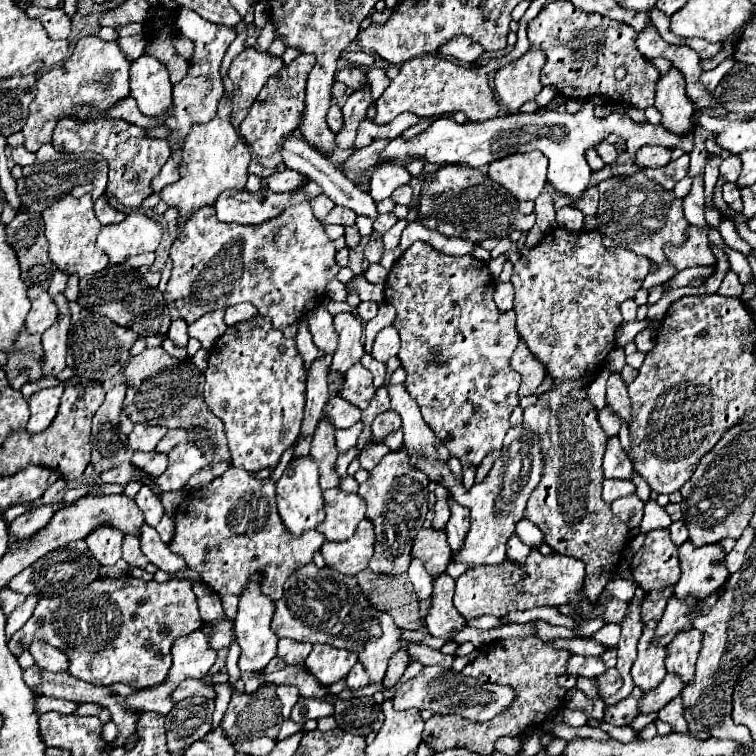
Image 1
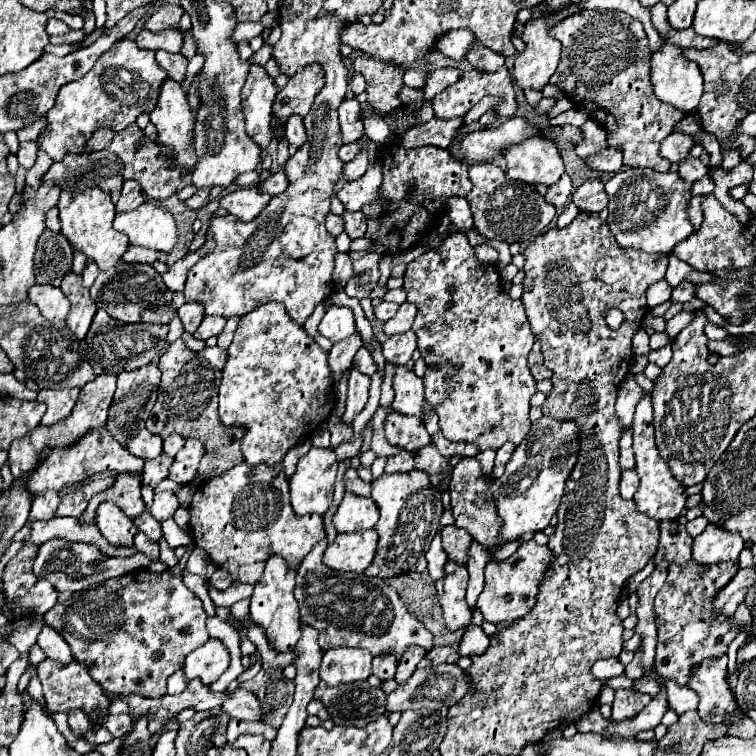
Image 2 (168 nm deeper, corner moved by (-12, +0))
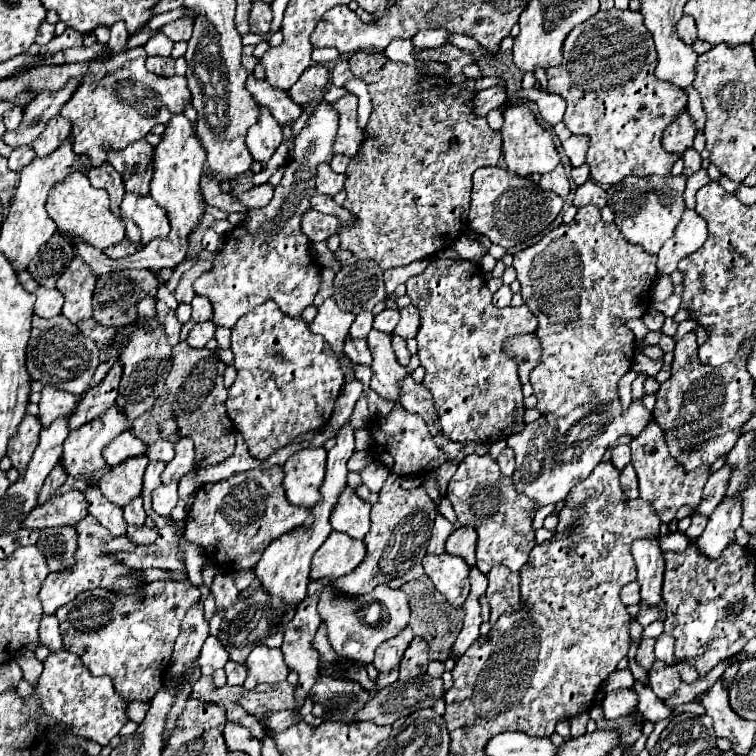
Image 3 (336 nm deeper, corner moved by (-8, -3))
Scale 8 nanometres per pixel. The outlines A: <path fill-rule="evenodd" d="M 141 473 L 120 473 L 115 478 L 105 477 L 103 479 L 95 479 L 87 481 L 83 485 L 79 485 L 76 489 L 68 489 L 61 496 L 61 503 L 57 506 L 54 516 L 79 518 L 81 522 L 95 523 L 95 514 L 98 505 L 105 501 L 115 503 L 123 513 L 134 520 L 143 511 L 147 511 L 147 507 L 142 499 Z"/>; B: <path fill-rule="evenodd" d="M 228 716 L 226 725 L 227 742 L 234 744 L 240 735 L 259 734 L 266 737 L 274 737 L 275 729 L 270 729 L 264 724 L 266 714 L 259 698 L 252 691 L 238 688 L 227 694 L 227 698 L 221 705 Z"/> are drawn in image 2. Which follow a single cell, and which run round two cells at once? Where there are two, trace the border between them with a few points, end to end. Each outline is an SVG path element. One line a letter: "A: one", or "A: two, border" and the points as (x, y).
A: two, border (115, 477), (114, 482), (110, 486), (91, 498), (82, 514), (78, 517)
B: two, border (228, 718), (235, 717), (262, 722)

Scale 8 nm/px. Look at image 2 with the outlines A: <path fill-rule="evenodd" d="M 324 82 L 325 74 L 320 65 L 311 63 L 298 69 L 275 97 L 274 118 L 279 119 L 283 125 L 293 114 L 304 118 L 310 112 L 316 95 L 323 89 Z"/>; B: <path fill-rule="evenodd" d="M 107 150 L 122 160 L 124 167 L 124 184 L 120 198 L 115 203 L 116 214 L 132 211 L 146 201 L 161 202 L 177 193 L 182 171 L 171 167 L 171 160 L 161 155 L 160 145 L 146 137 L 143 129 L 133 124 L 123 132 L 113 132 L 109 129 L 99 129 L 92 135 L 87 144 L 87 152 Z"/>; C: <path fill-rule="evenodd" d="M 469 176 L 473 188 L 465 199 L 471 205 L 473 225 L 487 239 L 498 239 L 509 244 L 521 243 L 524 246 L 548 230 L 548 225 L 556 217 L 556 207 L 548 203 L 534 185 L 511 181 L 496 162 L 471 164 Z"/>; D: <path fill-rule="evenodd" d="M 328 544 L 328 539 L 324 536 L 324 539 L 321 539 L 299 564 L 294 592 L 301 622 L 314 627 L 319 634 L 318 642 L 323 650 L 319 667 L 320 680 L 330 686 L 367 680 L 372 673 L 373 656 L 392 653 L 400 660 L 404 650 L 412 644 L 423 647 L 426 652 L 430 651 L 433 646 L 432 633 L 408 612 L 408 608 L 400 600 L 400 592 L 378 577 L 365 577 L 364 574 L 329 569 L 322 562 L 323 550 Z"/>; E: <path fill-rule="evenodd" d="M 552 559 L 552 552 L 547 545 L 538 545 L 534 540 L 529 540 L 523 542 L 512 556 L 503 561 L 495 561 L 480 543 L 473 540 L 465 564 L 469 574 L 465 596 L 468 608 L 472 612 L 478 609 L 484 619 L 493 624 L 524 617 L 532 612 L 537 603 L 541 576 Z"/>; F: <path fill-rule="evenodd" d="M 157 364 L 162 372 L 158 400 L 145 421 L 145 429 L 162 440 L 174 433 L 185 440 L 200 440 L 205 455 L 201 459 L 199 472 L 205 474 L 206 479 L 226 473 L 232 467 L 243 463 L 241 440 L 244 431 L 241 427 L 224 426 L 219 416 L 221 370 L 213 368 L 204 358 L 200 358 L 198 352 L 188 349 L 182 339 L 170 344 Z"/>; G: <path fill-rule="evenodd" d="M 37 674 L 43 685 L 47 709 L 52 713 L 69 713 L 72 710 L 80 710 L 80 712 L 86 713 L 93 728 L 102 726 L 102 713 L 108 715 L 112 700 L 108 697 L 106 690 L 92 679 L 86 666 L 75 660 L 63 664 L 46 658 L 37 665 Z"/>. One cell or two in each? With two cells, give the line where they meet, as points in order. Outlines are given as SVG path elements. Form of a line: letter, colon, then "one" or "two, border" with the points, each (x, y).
A: one
B: two, border (125, 180), (127, 178), (136, 180), (141, 186), (143, 195), (148, 200)
C: one
D: two, border (323, 652), (333, 646), (349, 646), (365, 648), (372, 656)
E: two, border (490, 558), (484, 565), (484, 584), (477, 596), (476, 608)
F: one
G: one

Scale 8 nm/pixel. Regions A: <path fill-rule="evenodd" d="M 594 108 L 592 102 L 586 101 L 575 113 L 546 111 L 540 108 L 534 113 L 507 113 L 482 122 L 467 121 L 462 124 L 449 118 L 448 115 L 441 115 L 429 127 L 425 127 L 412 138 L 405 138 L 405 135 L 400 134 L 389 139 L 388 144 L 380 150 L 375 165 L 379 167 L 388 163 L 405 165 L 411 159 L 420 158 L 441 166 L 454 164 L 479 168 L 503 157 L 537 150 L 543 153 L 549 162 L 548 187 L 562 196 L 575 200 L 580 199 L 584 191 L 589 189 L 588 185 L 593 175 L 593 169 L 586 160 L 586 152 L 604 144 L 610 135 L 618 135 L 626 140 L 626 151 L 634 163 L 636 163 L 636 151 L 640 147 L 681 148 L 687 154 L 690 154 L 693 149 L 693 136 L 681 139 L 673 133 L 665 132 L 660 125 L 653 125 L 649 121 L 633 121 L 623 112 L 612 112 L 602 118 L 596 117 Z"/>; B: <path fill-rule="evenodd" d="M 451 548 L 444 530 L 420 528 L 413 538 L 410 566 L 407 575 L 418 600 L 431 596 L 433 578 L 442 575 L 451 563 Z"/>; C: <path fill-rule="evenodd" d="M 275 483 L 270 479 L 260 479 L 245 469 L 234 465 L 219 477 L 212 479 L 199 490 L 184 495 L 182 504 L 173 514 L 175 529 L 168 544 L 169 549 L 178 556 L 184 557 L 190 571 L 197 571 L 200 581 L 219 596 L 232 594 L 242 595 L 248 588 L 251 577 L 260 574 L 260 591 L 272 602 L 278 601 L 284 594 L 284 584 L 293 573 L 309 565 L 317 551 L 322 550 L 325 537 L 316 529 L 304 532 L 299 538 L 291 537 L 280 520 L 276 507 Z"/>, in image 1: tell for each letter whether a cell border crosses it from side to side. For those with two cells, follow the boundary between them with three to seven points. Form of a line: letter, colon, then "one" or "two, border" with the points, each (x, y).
A: one
B: two, border (412, 558), (419, 559), (432, 578)
C: one

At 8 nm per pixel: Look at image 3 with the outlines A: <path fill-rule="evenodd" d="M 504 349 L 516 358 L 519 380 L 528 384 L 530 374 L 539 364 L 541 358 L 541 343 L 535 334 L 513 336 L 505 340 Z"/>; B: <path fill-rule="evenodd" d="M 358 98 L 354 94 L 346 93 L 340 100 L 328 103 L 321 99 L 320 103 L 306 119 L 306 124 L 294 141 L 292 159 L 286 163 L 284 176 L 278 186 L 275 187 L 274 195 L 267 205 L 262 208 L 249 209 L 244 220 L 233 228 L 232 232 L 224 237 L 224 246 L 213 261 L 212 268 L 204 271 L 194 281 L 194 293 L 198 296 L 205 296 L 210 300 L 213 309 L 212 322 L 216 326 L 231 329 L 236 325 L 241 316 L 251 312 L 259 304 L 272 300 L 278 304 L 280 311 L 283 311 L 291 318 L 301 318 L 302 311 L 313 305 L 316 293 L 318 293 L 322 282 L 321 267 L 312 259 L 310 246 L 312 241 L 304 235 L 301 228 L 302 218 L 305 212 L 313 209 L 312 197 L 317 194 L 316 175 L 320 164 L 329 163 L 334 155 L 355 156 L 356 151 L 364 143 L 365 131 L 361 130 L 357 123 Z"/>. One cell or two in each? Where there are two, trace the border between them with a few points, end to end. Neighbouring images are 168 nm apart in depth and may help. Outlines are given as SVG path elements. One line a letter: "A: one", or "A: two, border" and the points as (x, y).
A: one
B: two, border (333, 103), (333, 108), (338, 114), (338, 124), (332, 145), (332, 150), (335, 154)

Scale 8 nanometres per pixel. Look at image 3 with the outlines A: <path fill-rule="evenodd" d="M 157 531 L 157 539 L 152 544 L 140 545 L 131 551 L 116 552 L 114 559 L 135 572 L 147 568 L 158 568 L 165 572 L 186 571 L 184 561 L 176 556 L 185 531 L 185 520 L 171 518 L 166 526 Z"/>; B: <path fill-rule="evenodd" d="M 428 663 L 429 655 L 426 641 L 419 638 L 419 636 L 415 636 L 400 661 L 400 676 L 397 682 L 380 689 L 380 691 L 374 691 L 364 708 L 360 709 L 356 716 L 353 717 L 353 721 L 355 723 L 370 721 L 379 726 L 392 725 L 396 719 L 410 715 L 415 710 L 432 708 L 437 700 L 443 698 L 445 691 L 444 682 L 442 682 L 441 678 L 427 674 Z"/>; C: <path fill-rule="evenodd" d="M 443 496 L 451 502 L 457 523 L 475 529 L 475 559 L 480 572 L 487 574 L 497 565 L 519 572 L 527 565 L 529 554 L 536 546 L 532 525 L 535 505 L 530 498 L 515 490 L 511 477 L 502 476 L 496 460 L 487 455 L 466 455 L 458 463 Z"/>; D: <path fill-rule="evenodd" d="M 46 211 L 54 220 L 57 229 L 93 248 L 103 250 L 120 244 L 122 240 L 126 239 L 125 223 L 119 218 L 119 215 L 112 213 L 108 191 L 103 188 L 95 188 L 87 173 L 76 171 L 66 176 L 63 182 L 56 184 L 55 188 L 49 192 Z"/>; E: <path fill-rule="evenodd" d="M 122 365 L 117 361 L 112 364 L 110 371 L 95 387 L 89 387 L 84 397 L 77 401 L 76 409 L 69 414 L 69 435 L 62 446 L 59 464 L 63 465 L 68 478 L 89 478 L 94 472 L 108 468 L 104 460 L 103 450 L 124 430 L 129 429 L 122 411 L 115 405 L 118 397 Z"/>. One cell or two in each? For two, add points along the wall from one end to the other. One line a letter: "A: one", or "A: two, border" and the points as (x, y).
A: one
B: two, border (426, 673), (415, 675), (404, 681), (398, 679)
C: one
D: one
E: two, border (114, 405), (112, 404), (101, 415), (98, 415), (90, 422), (69, 431)

